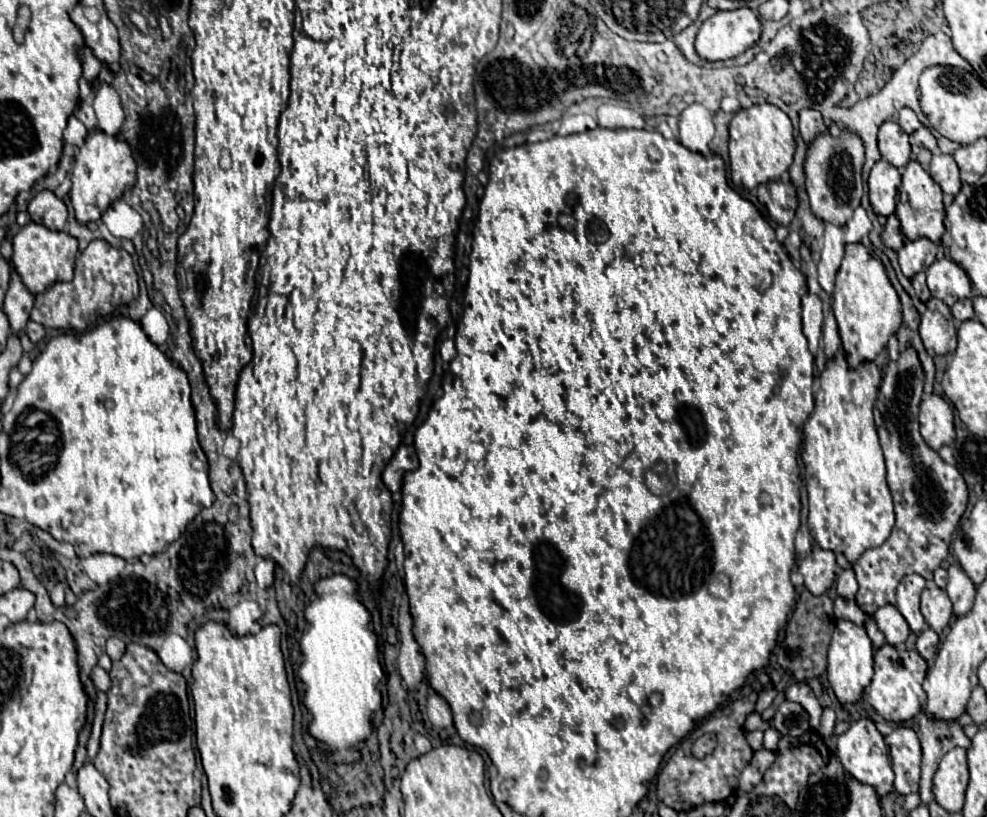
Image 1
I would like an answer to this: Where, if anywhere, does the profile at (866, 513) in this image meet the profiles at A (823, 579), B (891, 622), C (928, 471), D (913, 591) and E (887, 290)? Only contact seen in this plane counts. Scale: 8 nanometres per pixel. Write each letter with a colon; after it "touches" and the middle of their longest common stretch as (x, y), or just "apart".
A: touches (824, 548)
B: apart
C: touches (891, 498)
D: apart
E: touches (852, 365)

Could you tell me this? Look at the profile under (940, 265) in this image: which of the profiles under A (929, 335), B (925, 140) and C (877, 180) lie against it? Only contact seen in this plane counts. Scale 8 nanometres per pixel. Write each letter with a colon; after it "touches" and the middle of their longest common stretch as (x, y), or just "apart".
A: touches (941, 300)
B: apart
C: apart

